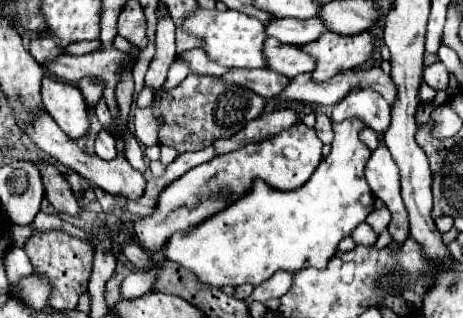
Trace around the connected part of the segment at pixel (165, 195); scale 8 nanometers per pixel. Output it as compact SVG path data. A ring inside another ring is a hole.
M300 121L290 129L268 137L266 141L250 143L240 147L238 151L218 155L166 185L158 195L154 213L134 221L134 237L138 239L142 249L150 253L162 251L174 233L188 233L192 225L202 223L204 219L224 211L226 207L242 199L252 189L252 183L256 179L262 179L266 185L278 191L296 191L312 177L320 161L322 141L312 127L306 127Z

